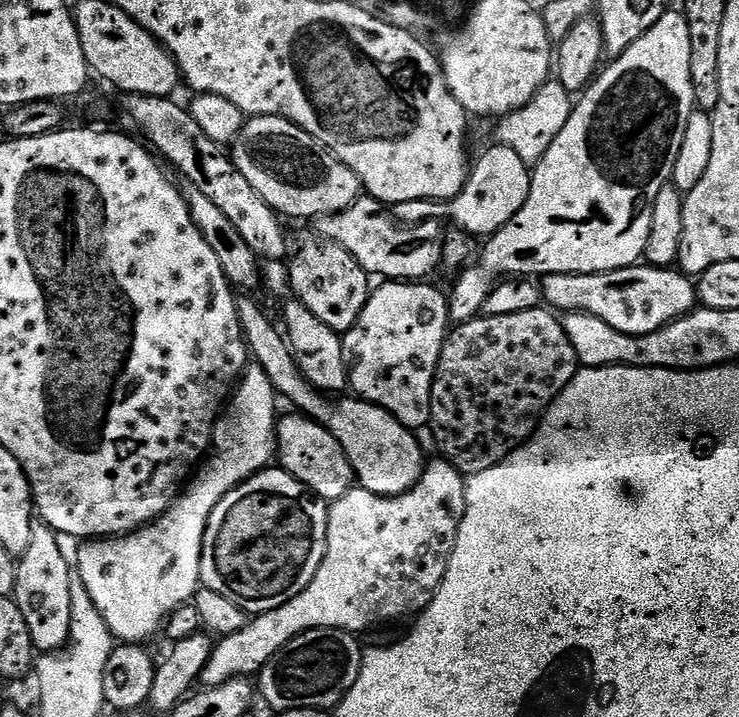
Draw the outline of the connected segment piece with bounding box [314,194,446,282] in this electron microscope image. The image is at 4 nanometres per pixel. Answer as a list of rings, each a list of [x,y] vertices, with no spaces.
[[[361,194],[346,210],[329,216],[315,217],[314,232],[315,235],[324,236],[330,242],[338,242],[338,246],[342,246],[342,250],[351,254],[354,262],[358,262],[358,266],[362,266],[373,277],[384,276],[380,278],[388,282],[423,281],[436,267],[441,267],[444,259],[445,229],[440,229],[440,224],[436,220],[428,220],[425,224],[416,224],[411,228],[408,224],[399,224],[388,212],[391,211],[379,200],[375,200],[373,196]]]

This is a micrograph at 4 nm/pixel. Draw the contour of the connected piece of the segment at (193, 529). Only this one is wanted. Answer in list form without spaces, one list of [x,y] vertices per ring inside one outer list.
[[[249,367],[240,377],[230,403],[216,421],[210,455],[203,461],[199,471],[187,481],[186,487],[173,500],[172,505],[157,520],[145,524],[137,531],[111,538],[88,538],[81,543],[76,568],[82,574],[82,582],[86,582],[86,590],[90,590],[90,598],[94,598],[94,606],[98,606],[102,618],[106,618],[117,641],[127,642],[129,645],[146,642],[144,640],[150,639],[159,628],[161,631],[162,625],[172,613],[178,611],[183,604],[189,603],[200,591],[200,563],[204,545],[202,538],[206,534],[210,514],[214,514],[214,506],[218,506],[218,502],[222,502],[222,498],[230,494],[230,490],[234,490],[244,480],[249,480],[255,472],[263,472],[273,463],[278,423],[276,400],[278,401],[278,394],[273,390],[270,378],[266,378],[261,368]]]

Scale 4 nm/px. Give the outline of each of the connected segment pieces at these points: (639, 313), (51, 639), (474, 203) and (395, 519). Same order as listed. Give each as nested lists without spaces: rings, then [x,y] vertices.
[[[633,266],[613,272],[594,274],[550,274],[542,280],[542,300],[549,309],[560,314],[585,312],[602,318],[606,326],[622,330],[622,334],[650,334],[697,307],[696,285],[685,273],[672,268]]]
[[[43,522],[33,523],[30,544],[17,563],[12,598],[22,612],[30,629],[32,644],[39,653],[54,654],[67,645],[70,630],[69,570],[68,560],[59,553],[56,533]]]
[[[503,146],[488,148],[480,157],[475,157],[471,165],[468,181],[464,183],[464,189],[450,202],[452,208],[452,220],[459,231],[469,237],[487,238],[493,236],[526,202],[530,194],[530,182],[532,173],[529,165],[514,154],[514,150]]]
[[[435,459],[425,463],[420,481],[401,496],[379,496],[365,488],[353,486],[342,498],[331,501],[326,554],[310,586],[306,586],[302,594],[290,598],[290,602],[269,612],[253,615],[248,625],[238,630],[238,634],[217,639],[199,683],[204,688],[217,688],[231,680],[255,677],[261,668],[267,666],[270,658],[282,650],[282,646],[306,630],[337,628],[343,632],[361,634],[367,628],[376,630],[380,628],[379,624],[388,624],[403,616],[415,617],[423,612],[436,597],[436,591],[446,574],[466,506],[465,477],[449,460]]]

